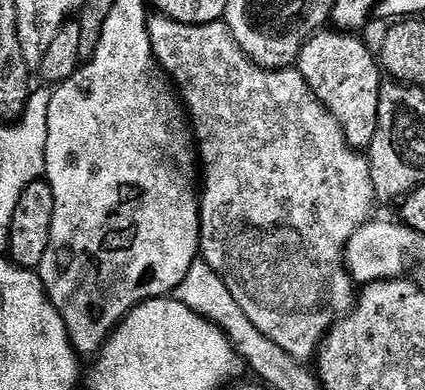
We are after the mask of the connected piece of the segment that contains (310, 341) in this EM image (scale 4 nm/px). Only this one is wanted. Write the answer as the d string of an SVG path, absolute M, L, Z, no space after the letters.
M154 16L154 19L151 17L148 22L148 43L153 61L159 67L162 65L170 73L169 81L173 83L176 90L178 85L177 93L184 103L184 110L192 127L196 154L197 157L198 154L202 157L202 198L200 194L196 202L201 261L205 262L210 271L228 288L232 300L236 300L240 312L248 316L256 332L272 340L276 348L288 352L288 356L292 356L299 364L305 363L305 358L313 359L316 347L323 341L327 331L345 318L356 305L356 283L346 268L344 251L347 240L353 236L358 227L365 226L371 221L373 214L370 213L373 212L374 206L376 207L369 157L350 147L338 121L324 108L324 104L320 104L320 100L310 91L297 68L265 70L262 66L257 66L236 44L225 21L209 22L203 26L189 26L183 22L174 22L170 18Z

